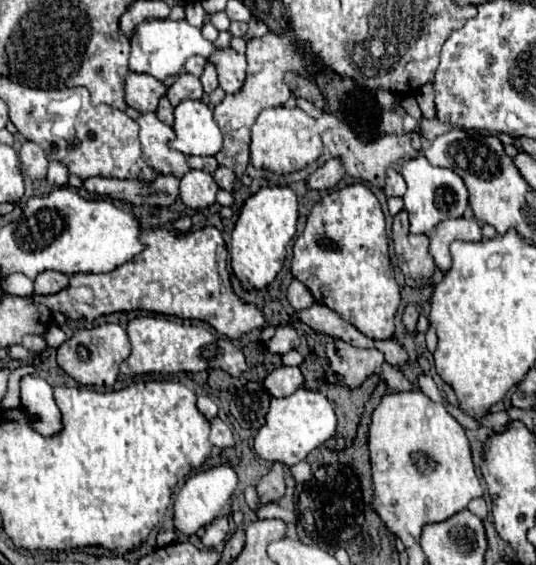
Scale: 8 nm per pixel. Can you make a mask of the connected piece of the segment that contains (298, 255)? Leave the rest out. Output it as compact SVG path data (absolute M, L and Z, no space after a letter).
M361 182L347 184L343 188L327 192L311 210L307 218L307 226L303 234L295 240L291 274L313 294L317 304L323 304L347 322L351 322L365 336L375 340L385 340L393 336L395 330L395 314L401 302L399 284L395 282L395 274L389 262L387 250L387 232L385 232L385 216L375 194Z

